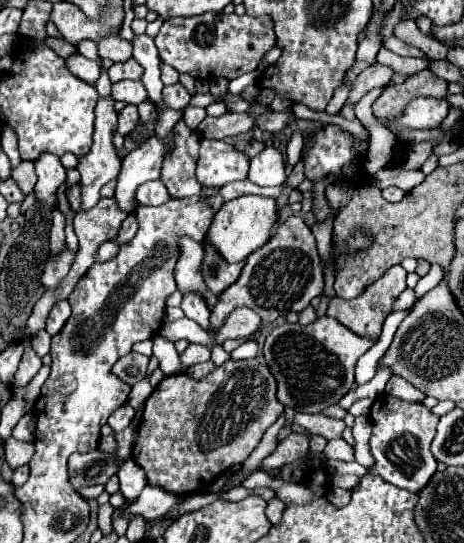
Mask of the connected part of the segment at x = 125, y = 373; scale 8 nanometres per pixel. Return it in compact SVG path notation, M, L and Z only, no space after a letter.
M129 352L127 356L121 356L115 366L113 366L113 374L119 376L125 384L133 386L139 380L145 378L147 374L147 366L149 366L149 356L137 354L137 352Z

